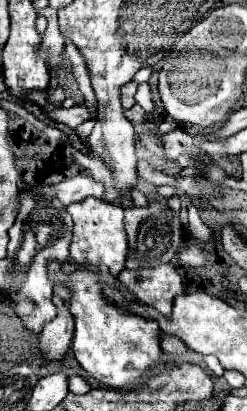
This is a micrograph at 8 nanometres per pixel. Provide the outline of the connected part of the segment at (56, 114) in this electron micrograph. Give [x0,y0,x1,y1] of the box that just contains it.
[45,105,89,129]

